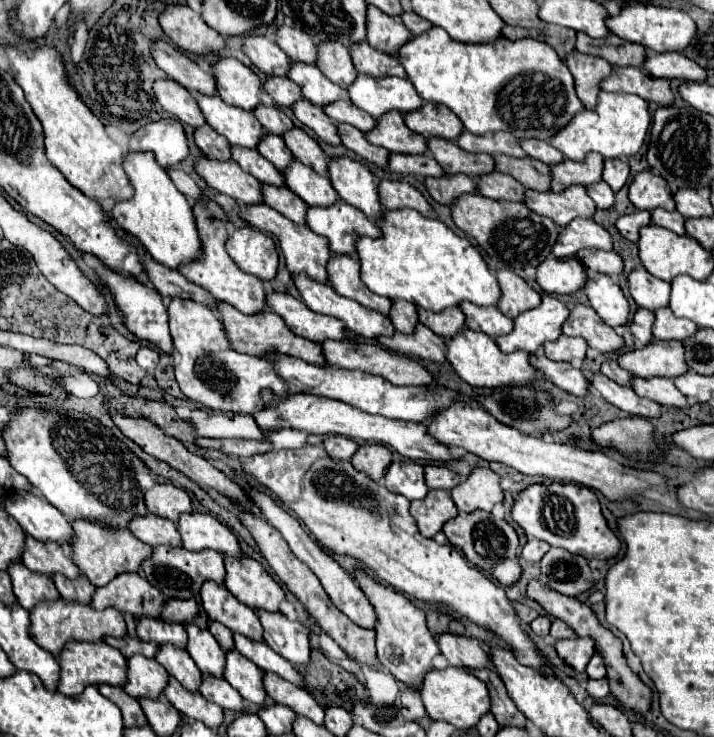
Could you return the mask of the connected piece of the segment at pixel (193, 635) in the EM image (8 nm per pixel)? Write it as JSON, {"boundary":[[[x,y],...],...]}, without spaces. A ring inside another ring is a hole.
{"boundary":[[[186,624],[188,630],[188,654],[196,662],[202,674],[222,678],[226,666],[226,652],[218,646],[208,630],[200,630],[194,624]]]}

